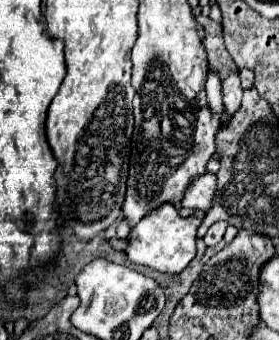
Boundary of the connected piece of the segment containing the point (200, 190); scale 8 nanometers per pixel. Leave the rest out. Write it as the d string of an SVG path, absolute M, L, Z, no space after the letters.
M201 174L201 176L195 176L191 180L191 184L187 186L185 190L185 196L181 200L181 206L187 208L187 210L193 210L193 208L199 208L199 210L207 210L211 206L211 198L213 198L213 190L215 190L215 174Z

